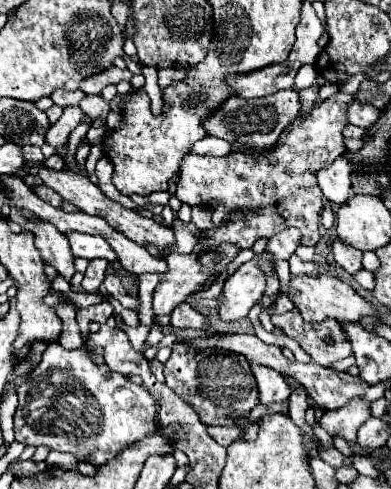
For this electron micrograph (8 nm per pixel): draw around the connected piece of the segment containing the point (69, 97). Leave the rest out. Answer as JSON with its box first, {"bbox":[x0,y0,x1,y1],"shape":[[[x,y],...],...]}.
{"bbox":[51,89,85,107],"shape":[[[57,89],[51,93],[53,101],[63,101],[63,107],[79,107],[79,103],[83,101],[85,93],[77,91],[65,91],[65,89]]]}

